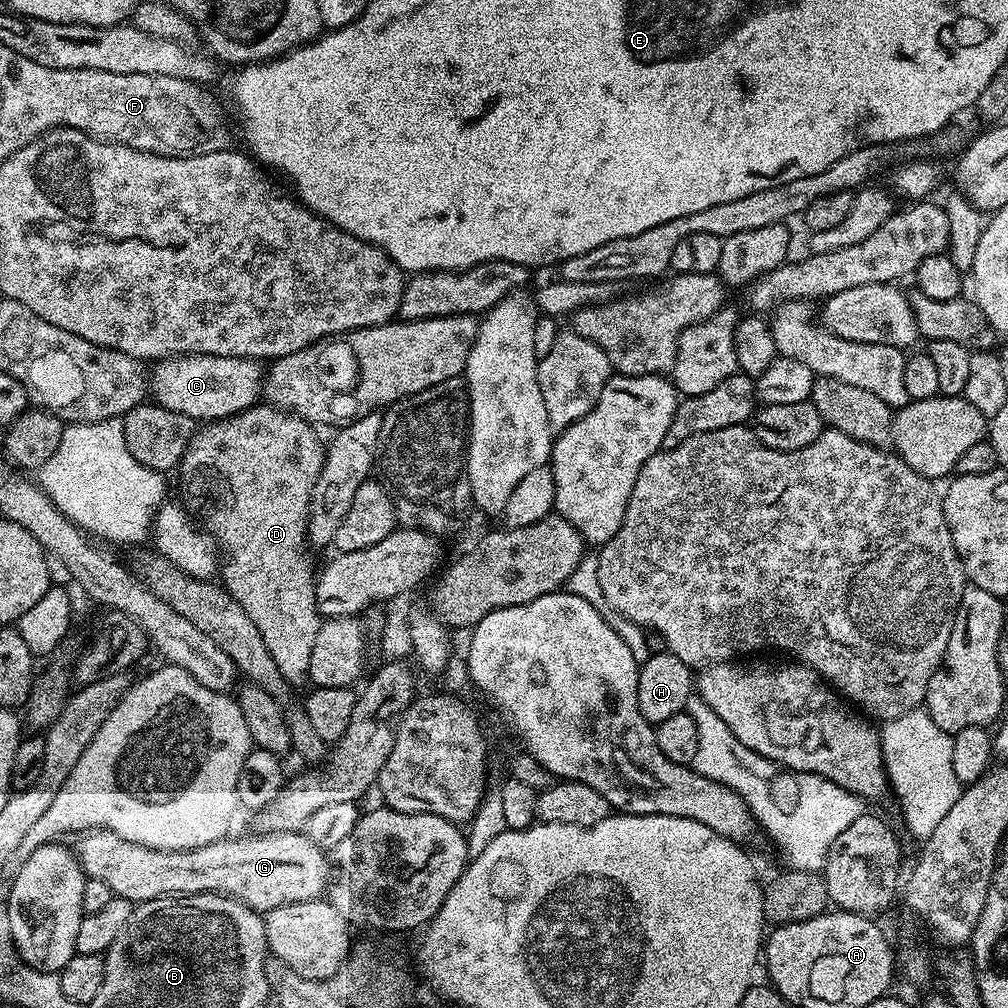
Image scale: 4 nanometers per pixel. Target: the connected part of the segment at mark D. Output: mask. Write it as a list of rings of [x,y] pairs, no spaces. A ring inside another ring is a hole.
[[[253,406],[246,409],[245,412],[239,412],[236,416],[228,417],[226,420],[214,420],[205,423],[193,436],[186,454],[181,458],[178,473],[180,472],[181,478],[185,480],[185,494],[190,499],[197,500],[201,510],[204,511],[203,527],[212,537],[219,555],[222,557],[223,587],[227,588],[228,593],[236,599],[238,606],[242,606],[242,610],[246,610],[246,614],[250,614],[250,622],[254,622],[254,626],[258,626],[258,634],[262,634],[262,642],[266,642],[266,650],[270,650],[270,655],[274,658],[278,670],[282,670],[282,678],[286,678],[288,684],[299,686],[300,683],[305,683],[310,670],[310,654],[314,651],[314,642],[318,639],[318,630],[322,623],[321,614],[316,609],[317,573],[314,568],[312,572],[312,560],[308,557],[308,552],[310,552],[308,524],[315,483],[318,482],[320,471],[324,466],[326,444],[325,441],[320,441],[320,436],[316,433],[319,431],[302,417],[293,416],[290,412],[282,412],[279,408],[271,406],[260,407]]]

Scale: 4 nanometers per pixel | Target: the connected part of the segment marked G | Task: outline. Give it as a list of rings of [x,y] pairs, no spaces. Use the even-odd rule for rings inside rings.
[[[90,828],[75,837],[74,851],[76,861],[87,879],[110,886],[113,896],[126,898],[134,906],[147,900],[156,900],[160,896],[193,896],[217,892],[220,896],[241,900],[246,907],[263,914],[290,902],[310,902],[325,895],[330,875],[328,857],[325,849],[310,842],[310,838],[306,838],[303,831],[261,832],[251,835],[240,836],[237,840],[215,840],[206,846],[190,850],[154,850],[150,846],[126,842],[126,838],[118,838],[114,830]]]

